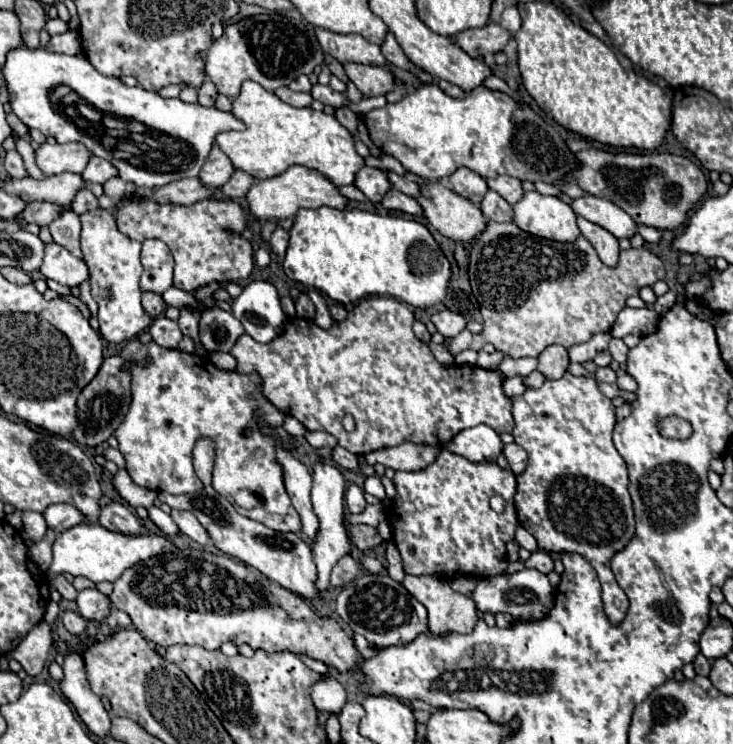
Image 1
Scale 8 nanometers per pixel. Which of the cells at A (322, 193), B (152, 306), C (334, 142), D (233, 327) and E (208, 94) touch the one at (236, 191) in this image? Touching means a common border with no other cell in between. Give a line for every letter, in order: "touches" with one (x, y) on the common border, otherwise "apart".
A: touches (249, 189)
B: apart
C: touches (248, 173)
D: apart
E: apart

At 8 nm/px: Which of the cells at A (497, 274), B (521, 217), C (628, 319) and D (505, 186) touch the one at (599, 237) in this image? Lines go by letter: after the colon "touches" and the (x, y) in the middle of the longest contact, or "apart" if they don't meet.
A: touches (598, 256)
B: touches (578, 226)
C: apart
D: apart

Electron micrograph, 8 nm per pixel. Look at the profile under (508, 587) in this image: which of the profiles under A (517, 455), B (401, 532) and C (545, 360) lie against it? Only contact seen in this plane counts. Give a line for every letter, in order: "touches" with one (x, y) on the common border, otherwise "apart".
A: apart
B: touches (490, 576)
C: apart

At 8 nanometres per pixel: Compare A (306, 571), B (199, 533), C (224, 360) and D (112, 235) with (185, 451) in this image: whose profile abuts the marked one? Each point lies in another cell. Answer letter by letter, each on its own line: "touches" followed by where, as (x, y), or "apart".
A: touches (277, 530)
B: apart
C: touches (217, 367)
D: touches (129, 341)

